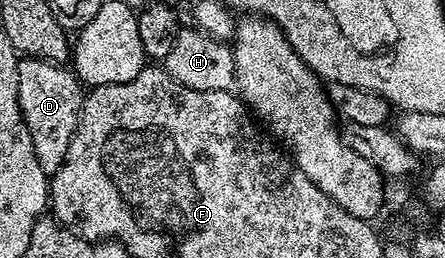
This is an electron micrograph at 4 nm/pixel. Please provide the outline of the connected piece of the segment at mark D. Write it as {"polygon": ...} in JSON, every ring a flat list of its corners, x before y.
{"polygon":[[22,58,18,61,18,101,24,122,28,126,28,134,32,134,32,150,36,154,36,162,47,174,52,174,64,162,68,154,70,140,78,129,78,118,82,111,84,88,77,76,69,67,53,60,41,58]]}

